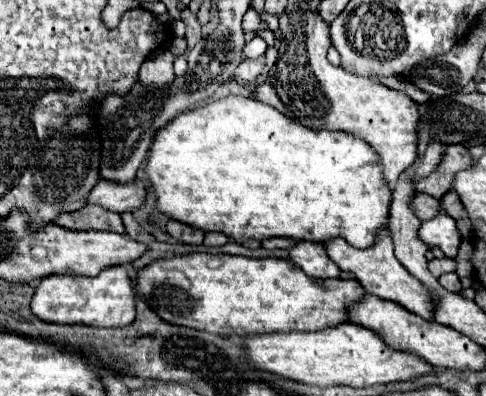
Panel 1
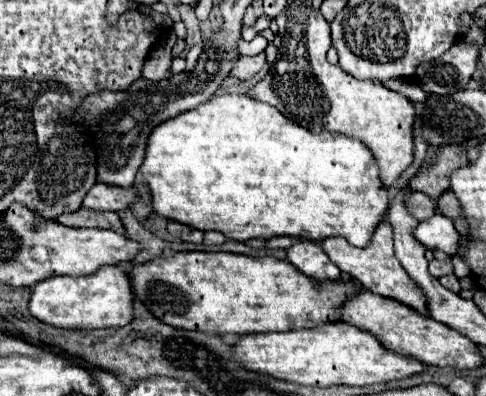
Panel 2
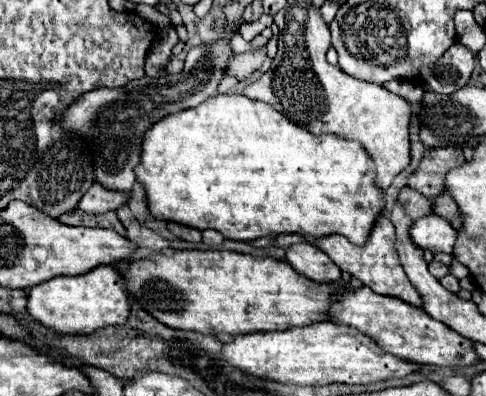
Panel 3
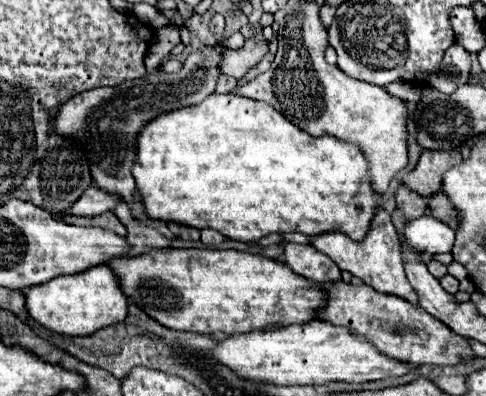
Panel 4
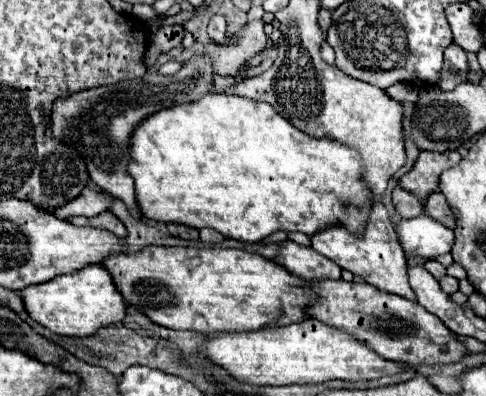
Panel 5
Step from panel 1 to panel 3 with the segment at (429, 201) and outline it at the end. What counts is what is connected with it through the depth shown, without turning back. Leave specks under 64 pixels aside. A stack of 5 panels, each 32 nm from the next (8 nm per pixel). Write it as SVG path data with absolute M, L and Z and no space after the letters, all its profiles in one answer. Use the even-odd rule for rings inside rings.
M402 188L400 190L400 198L398 198L406 210L406 214L414 220L418 218L424 218L424 216L430 216L432 214L432 200L422 196L420 192L412 190L412 188Z

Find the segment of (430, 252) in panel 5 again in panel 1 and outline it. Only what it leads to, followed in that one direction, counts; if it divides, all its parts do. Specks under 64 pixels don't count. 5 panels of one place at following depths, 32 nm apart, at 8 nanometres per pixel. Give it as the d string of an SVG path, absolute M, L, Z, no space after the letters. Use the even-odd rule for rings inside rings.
M438 214L436 218L424 222L420 228L420 238L430 248L438 246L444 252L444 256L448 256L448 258L456 258L458 246L462 242L456 222L448 214Z

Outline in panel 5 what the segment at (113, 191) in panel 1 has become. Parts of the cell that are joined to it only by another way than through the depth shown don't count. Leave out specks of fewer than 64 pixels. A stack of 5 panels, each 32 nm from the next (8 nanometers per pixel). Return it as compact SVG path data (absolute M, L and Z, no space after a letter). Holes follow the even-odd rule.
M88 186L82 190L82 194L74 200L70 200L66 206L62 208L54 208L54 210L48 210L52 212L56 218L60 220L68 220L72 216L86 216L86 218L92 218L104 210L108 210L112 206L114 198L104 194L102 190L96 190L94 186Z

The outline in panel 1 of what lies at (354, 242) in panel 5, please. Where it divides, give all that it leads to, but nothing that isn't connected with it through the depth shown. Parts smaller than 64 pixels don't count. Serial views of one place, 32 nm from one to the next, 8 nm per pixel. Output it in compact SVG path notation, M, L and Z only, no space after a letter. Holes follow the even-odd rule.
M388 230L380 232L376 242L374 242L374 246L370 246L366 250L356 250L352 246L348 246L346 240L334 238L334 240L326 242L326 252L328 252L328 256L332 260L336 260L340 270L346 270L346 272L354 274L368 294L378 296L382 300L396 302L402 308L406 308L408 312L412 310L414 314L418 314L424 320L434 320L434 300L432 300L432 294L420 284L420 280L416 280L408 270L404 270L402 264L396 260L392 238L390 238Z

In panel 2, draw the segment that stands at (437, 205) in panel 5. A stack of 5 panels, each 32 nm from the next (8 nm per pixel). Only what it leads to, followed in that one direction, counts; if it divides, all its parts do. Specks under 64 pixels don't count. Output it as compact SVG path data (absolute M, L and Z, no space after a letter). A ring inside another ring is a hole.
M448 190L448 192L444 192L444 194L440 196L440 200L438 200L438 212L444 214L444 216L448 216L448 218L452 218L456 230L458 230L462 236L468 234L468 222L464 220L464 212L462 212L460 202L456 200L454 192Z

